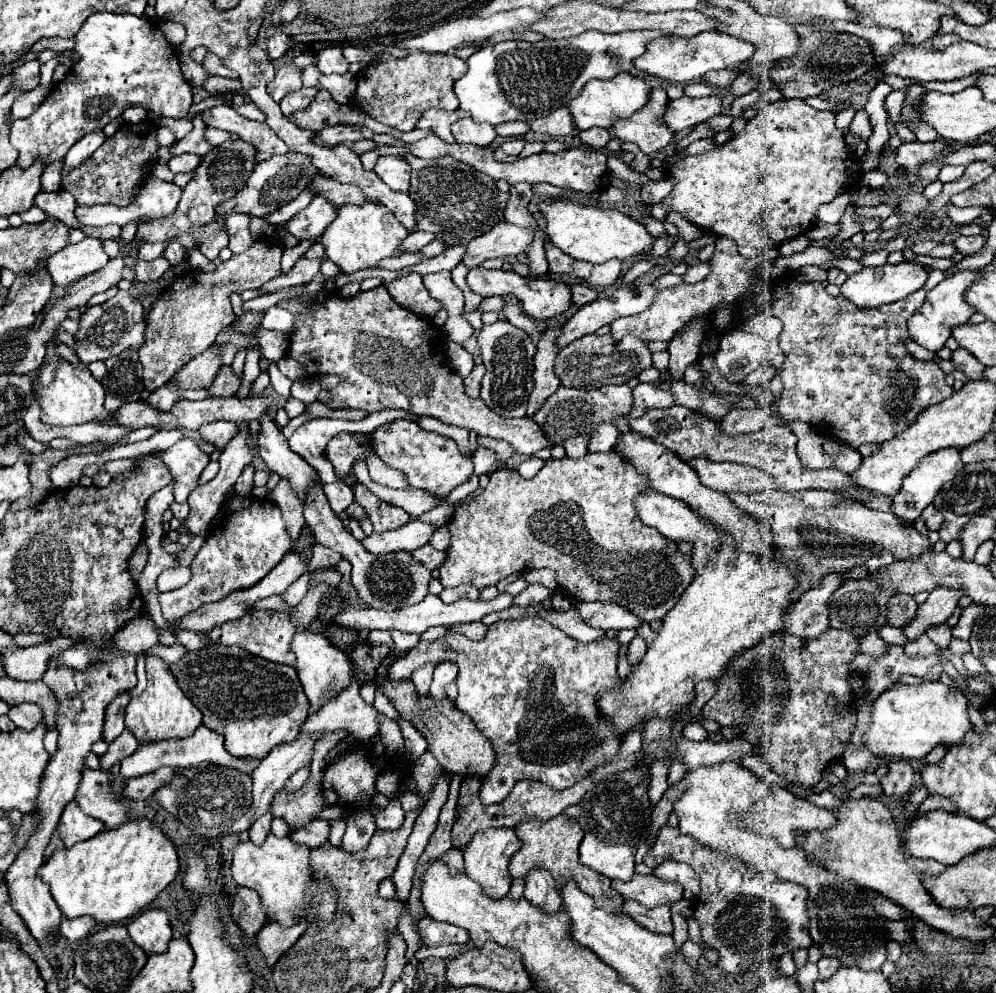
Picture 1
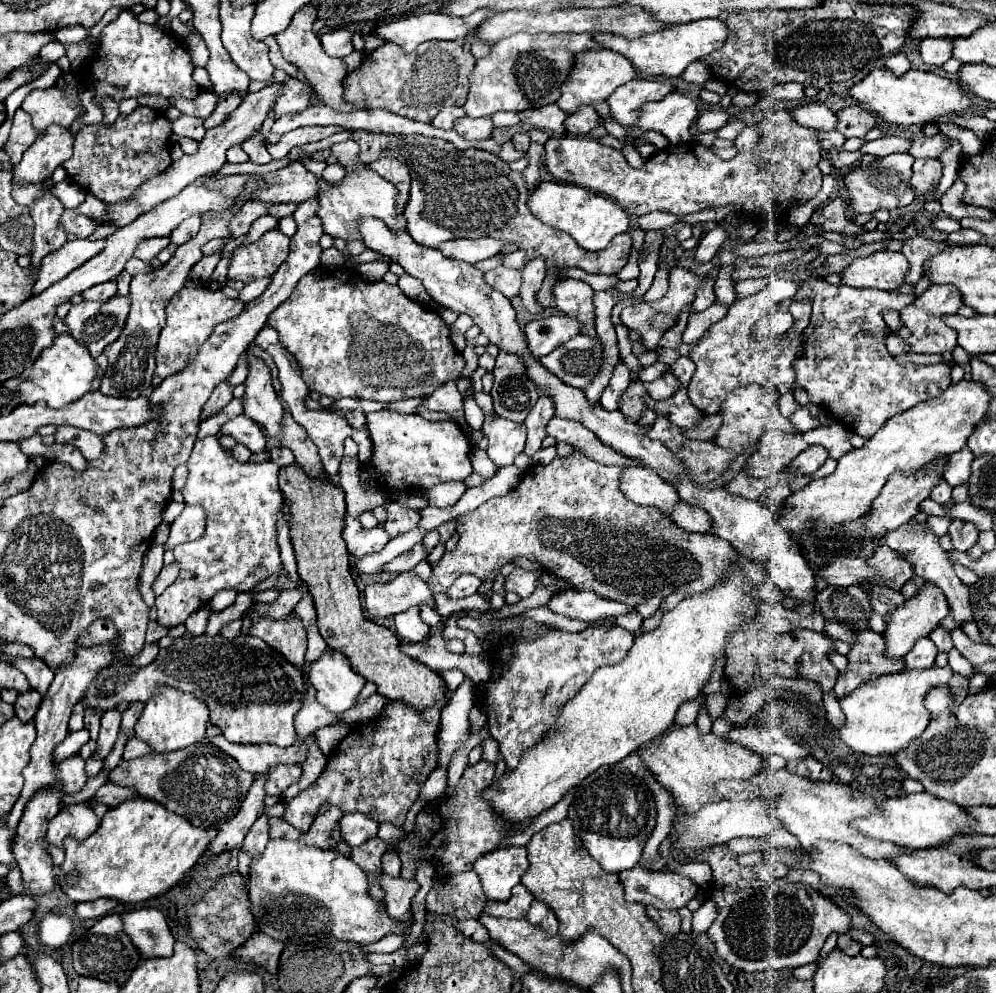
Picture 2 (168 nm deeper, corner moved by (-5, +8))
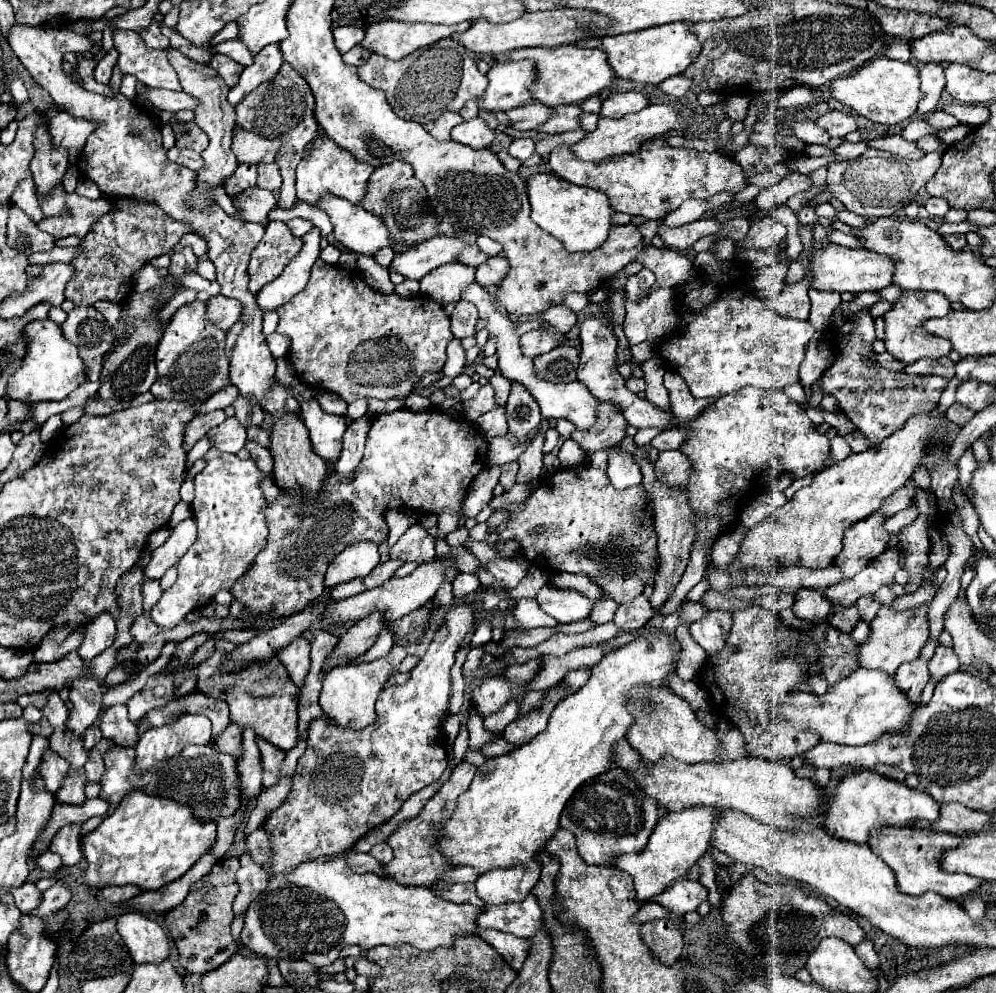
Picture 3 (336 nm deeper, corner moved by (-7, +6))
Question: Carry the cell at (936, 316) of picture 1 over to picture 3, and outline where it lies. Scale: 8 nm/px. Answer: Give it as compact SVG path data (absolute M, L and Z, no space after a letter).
M902 291L898 301L892 303L892 309L884 313L884 323L886 323L884 345L886 345L886 351L892 353L894 359L898 359L904 365L912 365L914 361L918 361L922 357L928 357L928 359L946 357L950 353L952 345L942 337L932 337L930 333L926 333L922 329L922 321L926 321L930 317L946 315L948 311L950 311L950 303L940 293L934 293L934 291L926 291L926 293Z

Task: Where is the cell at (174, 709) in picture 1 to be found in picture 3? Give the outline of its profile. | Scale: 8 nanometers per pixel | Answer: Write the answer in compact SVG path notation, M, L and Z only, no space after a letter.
M186 715L160 729L144 733L136 745L134 767L140 773L146 773L154 763L178 755L186 745L208 745L210 737L212 725L208 717Z

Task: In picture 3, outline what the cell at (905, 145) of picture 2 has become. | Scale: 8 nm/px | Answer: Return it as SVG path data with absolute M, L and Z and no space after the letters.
M842 143L840 147L834 149L834 155L840 159L854 159L866 149L868 149L868 143Z

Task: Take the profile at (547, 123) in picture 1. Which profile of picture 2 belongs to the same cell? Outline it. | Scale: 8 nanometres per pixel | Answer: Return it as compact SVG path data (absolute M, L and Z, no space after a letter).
M546 105L546 107L540 107L540 109L528 109L528 111L520 111L518 113L520 119L524 123L528 123L530 127L536 127L536 129L546 129L546 131L552 131L556 135L564 133L566 127L564 127L564 121L566 121L566 113L556 105Z

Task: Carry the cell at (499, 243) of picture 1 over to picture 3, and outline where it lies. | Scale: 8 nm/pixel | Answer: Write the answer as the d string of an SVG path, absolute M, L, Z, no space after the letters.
M432 237L428 241L414 245L414 249L396 255L388 271L396 271L402 273L406 279L418 281L432 269L444 263L454 263L456 255L464 245L466 243L456 237Z

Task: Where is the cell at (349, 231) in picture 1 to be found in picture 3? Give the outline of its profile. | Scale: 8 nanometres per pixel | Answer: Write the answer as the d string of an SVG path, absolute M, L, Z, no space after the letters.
M318 137L318 139L312 141L310 155L304 157L300 161L300 165L296 167L298 199L306 201L308 205L316 205L320 201L320 197L330 191L330 193L334 193L338 197L344 197L344 199L352 201L354 205L360 205L362 197L366 195L368 179L370 179L372 171L374 171L374 167L370 163L360 163L346 149L336 145L332 139Z

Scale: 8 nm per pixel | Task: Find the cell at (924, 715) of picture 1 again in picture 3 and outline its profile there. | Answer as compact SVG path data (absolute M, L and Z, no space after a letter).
M856 669L846 679L838 681L836 685L830 685L824 695L814 695L812 691L792 689L786 699L770 701L772 719L784 721L790 727L794 727L796 731L816 733L822 741L830 741L830 743L838 743L838 745L866 745L866 743L882 737L882 733L902 729L910 723L914 709L916 709L916 705L910 705L910 699L904 693L898 693L898 689L894 685L894 677L886 677L886 673L870 671L870 669Z

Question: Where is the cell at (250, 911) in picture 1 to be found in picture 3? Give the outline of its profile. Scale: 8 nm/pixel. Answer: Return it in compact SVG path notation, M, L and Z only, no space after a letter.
M236 857L220 859L206 877L190 887L186 899L166 913L166 927L176 943L180 965L188 973L208 973L226 963L238 949L238 943L230 935L230 921L234 919L232 903L238 893L236 871L240 863Z

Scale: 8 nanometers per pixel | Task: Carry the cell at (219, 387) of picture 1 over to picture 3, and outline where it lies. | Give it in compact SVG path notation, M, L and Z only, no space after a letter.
M212 411L212 413L208 413L208 415L198 415L198 417L194 417L194 419L184 427L184 443L182 443L184 449L190 451L198 439L202 439L212 427L220 425L224 419L226 419L224 411Z

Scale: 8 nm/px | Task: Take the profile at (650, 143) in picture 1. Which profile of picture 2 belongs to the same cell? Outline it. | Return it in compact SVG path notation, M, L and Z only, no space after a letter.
M634 79L632 83L626 83L624 87L618 87L612 93L612 99L608 99L610 113L620 125L630 127L638 121L644 103L660 101L672 91L674 91L672 83Z

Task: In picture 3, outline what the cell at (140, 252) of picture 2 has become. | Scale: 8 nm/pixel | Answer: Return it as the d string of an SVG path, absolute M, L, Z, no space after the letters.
M126 199L124 203L116 205L112 213L102 215L86 233L86 237L80 243L82 253L76 255L70 265L74 267L74 275L66 285L66 299L70 299L74 305L94 305L100 299L112 301L112 303L124 303L130 295L118 295L118 289L124 289L124 285L130 283L132 275L144 267L150 259L172 253L174 245L180 241L184 233L196 232L186 223L180 223L166 215L158 205L154 203L140 203Z

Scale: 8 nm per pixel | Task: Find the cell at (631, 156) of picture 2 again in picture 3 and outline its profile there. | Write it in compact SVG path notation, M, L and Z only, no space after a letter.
M650 105L634 115L626 115L622 119L608 119L608 117L600 117L596 131L586 133L584 139L580 139L578 143L570 145L570 151L574 157L582 159L582 161L592 161L598 163L606 157L614 157L614 155L624 155L624 153L634 153L638 149L638 145L642 145L644 141L658 137L666 131L672 131L678 123L678 115L674 109L670 109L668 105Z

